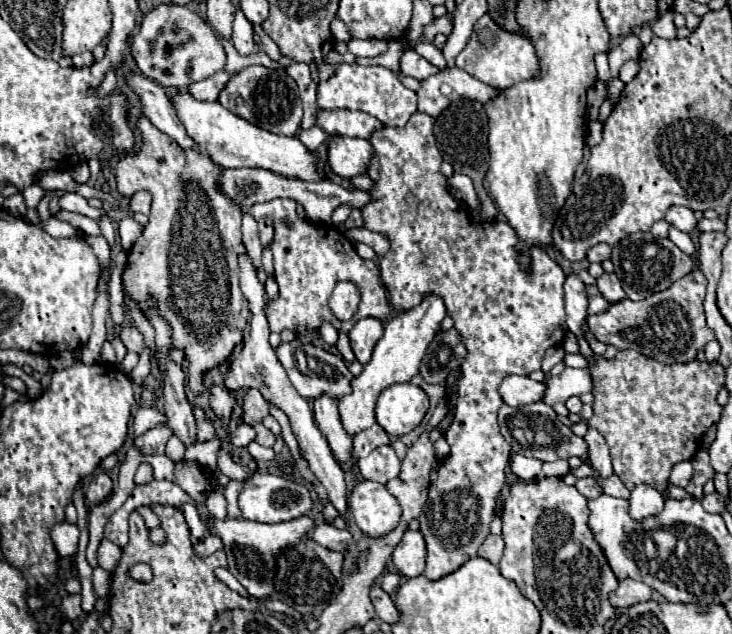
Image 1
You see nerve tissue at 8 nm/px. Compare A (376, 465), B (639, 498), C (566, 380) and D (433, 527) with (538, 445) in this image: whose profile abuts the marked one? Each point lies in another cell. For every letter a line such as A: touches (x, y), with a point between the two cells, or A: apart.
A: apart
B: apart
C: touches (551, 406)
D: touches (500, 431)

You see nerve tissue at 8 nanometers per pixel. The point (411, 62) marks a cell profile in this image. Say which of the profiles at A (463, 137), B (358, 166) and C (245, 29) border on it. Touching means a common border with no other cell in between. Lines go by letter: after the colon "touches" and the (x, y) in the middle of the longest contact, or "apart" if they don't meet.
A: apart
B: apart
C: apart

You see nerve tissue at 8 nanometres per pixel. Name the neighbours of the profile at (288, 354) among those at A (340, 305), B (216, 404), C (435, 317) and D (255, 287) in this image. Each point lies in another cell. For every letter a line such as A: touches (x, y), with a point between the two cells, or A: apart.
A: apart
B: apart
C: touches (349, 392)
D: touches (288, 377)

